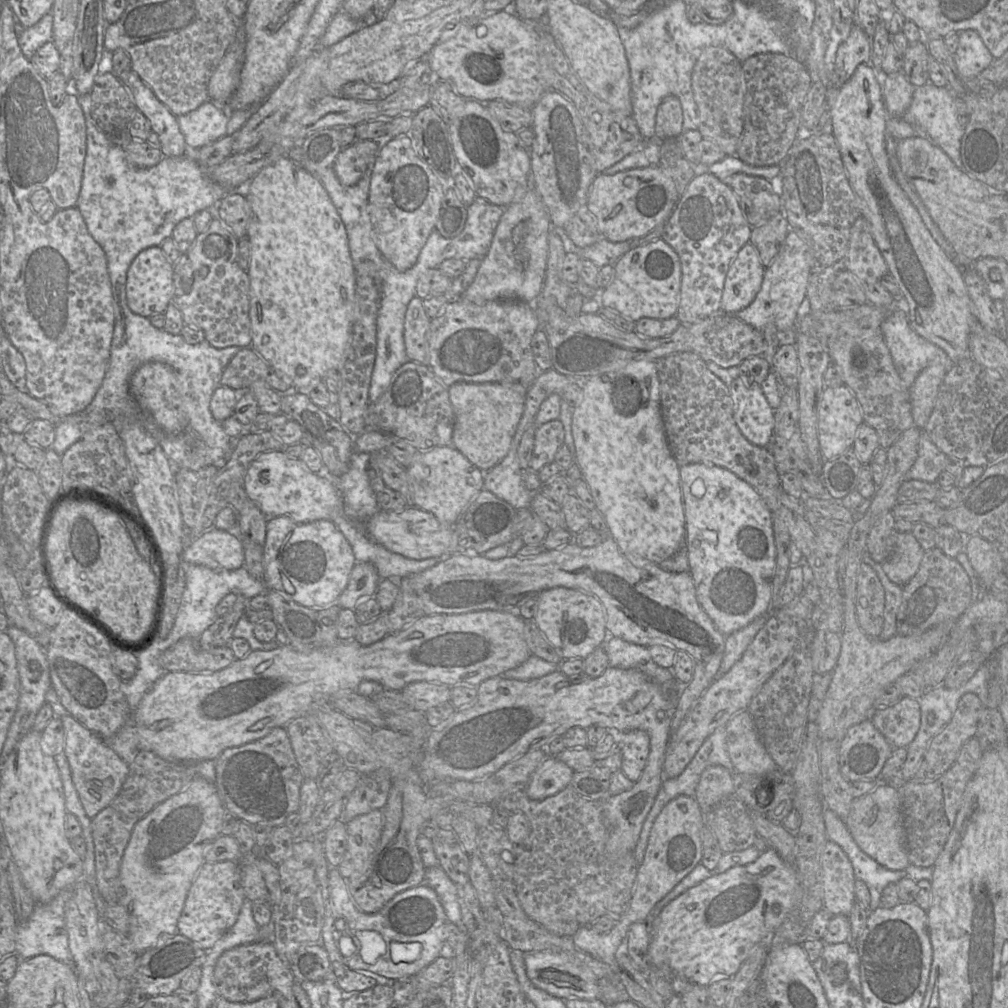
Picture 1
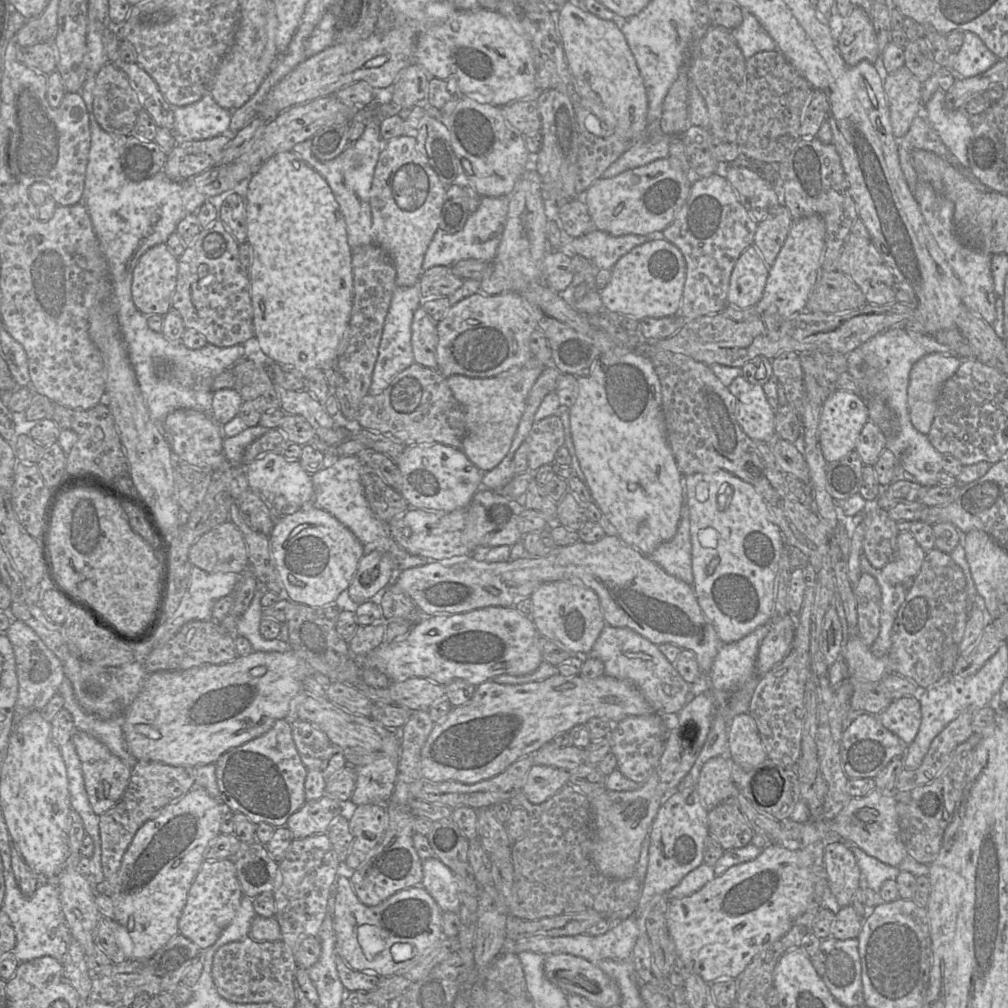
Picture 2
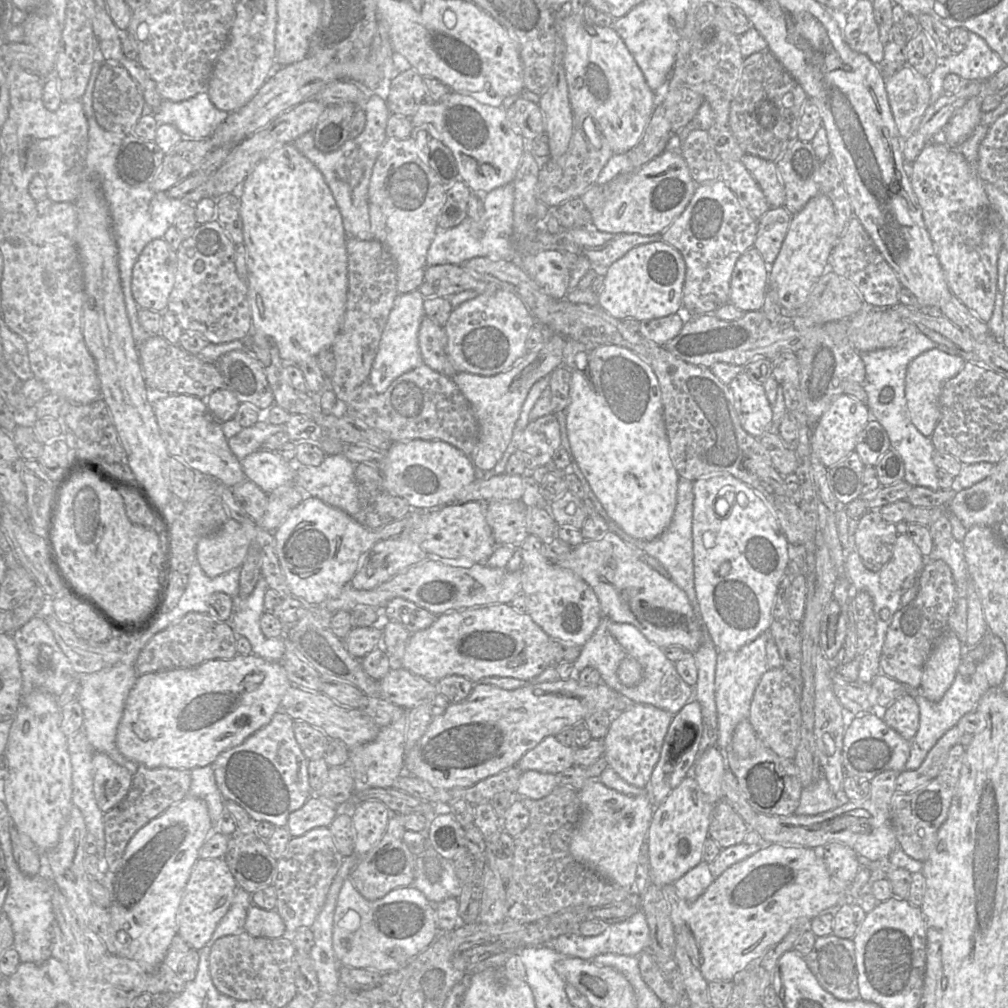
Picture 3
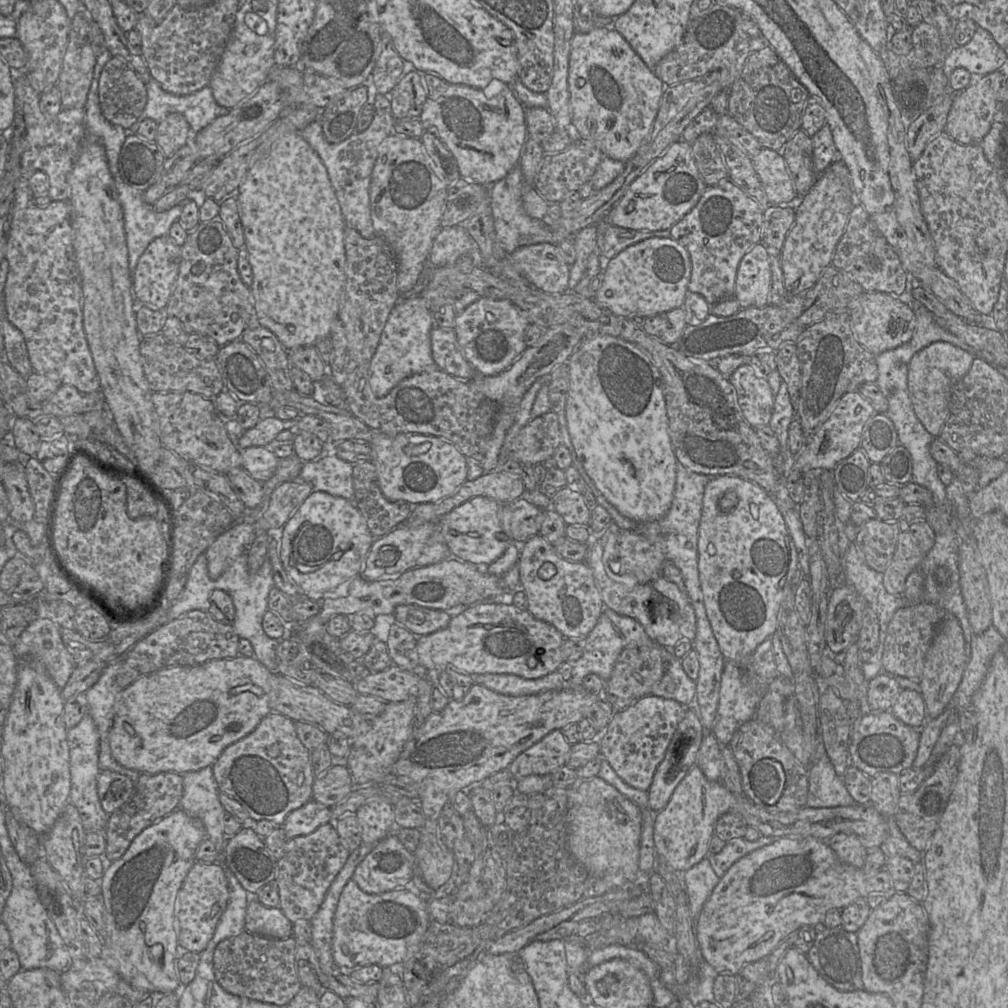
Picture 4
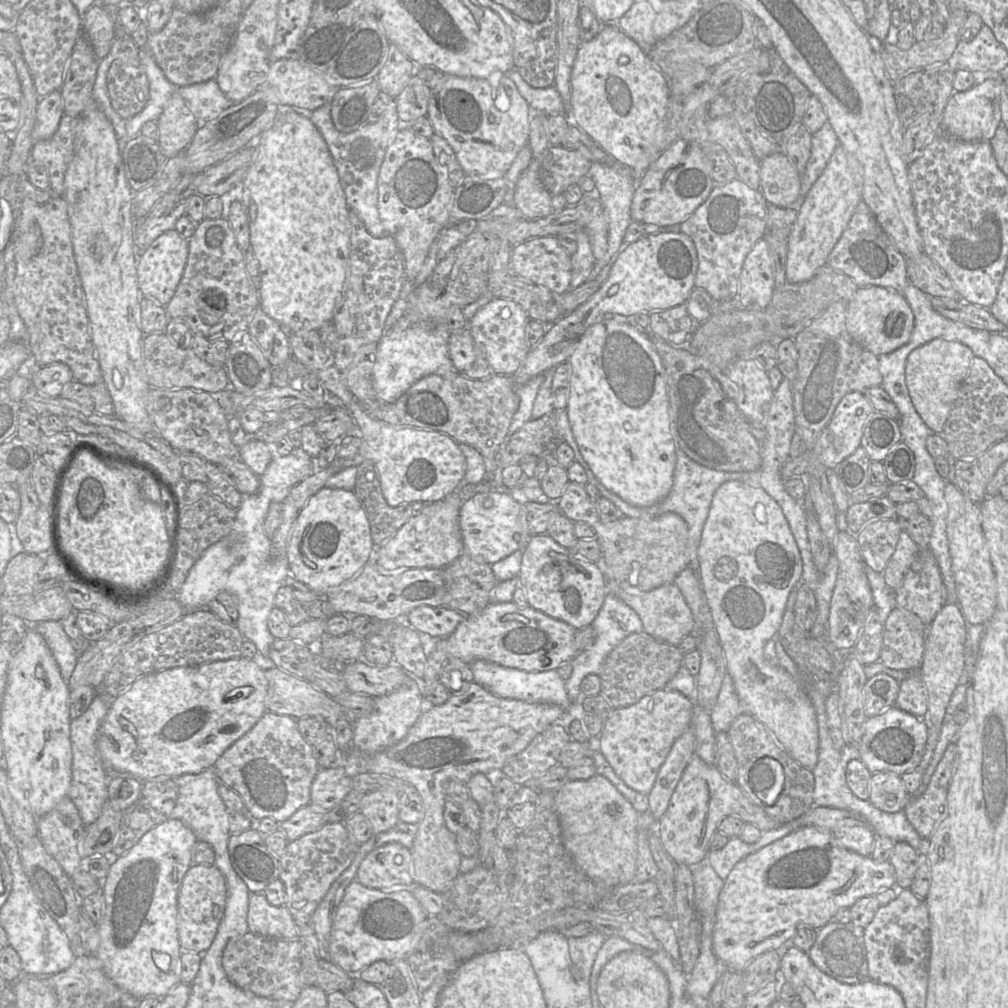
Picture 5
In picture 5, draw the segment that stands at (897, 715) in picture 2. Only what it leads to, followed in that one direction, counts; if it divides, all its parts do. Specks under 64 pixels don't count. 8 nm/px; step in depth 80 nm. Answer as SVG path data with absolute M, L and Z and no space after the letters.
M919 671L910 672L902 682L894 704L899 709L923 718L928 710L928 692Z

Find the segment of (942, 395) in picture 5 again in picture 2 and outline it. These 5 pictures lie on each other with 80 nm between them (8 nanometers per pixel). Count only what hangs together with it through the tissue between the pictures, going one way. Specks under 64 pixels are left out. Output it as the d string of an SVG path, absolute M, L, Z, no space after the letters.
M930 353L920 358L910 371L907 405L913 427L927 435L937 409L942 385L952 377L962 359L941 353Z

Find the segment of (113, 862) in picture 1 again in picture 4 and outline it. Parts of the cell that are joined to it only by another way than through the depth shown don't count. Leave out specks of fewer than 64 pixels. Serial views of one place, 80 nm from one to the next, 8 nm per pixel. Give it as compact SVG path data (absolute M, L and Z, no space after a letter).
M176 772L141 773L135 782L130 799L119 809L108 815L105 829L107 846L104 853L107 865L122 857L133 839L145 828L178 809L182 795L182 774Z

